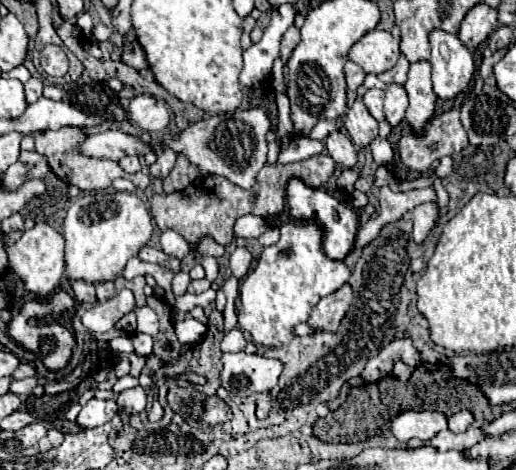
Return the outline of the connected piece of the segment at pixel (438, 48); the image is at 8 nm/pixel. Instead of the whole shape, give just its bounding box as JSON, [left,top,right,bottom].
[429,29,475,99]

